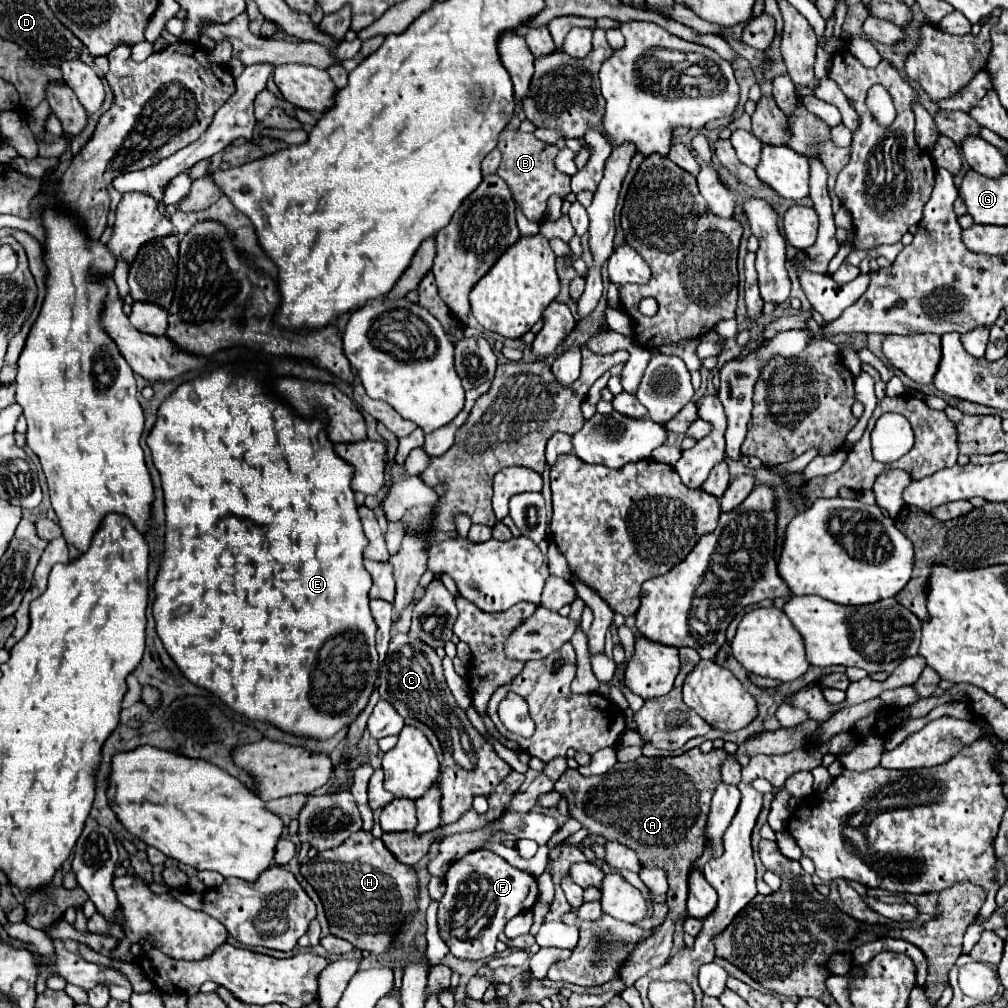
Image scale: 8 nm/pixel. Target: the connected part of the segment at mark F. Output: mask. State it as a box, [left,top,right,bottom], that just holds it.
[439,851,539,959]

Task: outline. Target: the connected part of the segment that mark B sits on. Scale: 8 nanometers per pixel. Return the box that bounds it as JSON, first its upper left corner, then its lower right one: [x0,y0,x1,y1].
[497,129,571,223]

